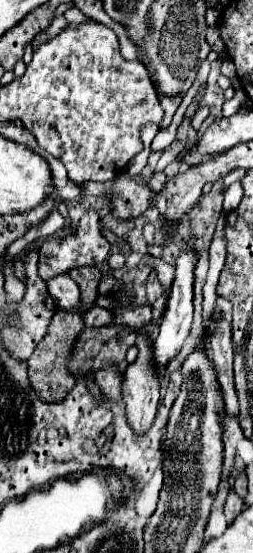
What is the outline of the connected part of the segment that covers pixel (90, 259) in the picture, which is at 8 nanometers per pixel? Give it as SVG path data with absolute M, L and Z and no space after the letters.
M89 209L79 225L77 225L77 231L67 237L67 239L47 239L41 249L39 249L39 275L43 279L53 279L61 273L67 273L71 271L71 267L83 267L83 265L99 265L107 259L109 255L109 249L111 249L111 243L101 235L101 229L99 229L99 215L95 209Z

